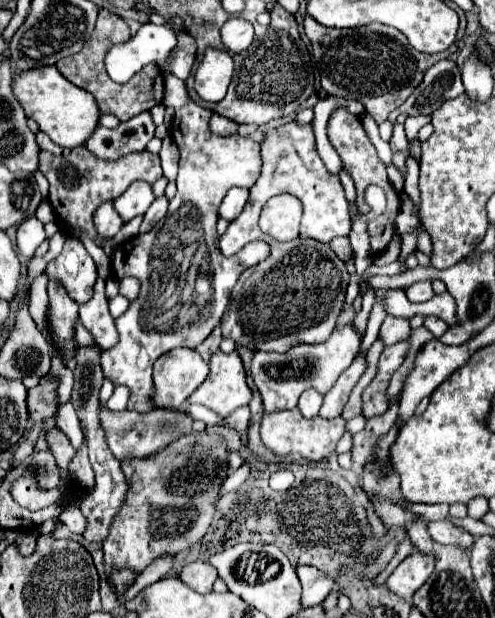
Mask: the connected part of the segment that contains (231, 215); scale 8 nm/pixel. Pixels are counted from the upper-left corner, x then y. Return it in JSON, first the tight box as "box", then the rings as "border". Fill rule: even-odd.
{"box":[219,188,249,222],"border":[[[231,188],[227,192],[227,196],[223,198],[223,204],[219,208],[219,216],[223,216],[229,222],[235,220],[237,214],[243,210],[247,198],[249,198],[249,190],[247,188]]]}

